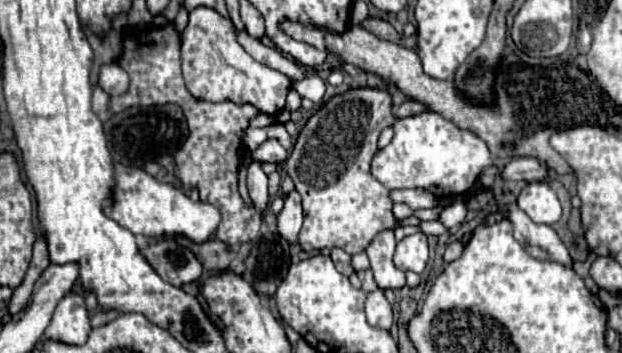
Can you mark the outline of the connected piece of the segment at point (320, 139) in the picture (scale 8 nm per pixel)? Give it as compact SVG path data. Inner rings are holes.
M350 89L342 95L332 97L320 111L316 111L304 125L290 159L286 161L286 171L292 177L298 193L302 195L304 205L304 225L298 235L298 245L302 251L314 249L332 249L340 247L346 253L362 253L374 235L384 229L396 229L396 219L392 215L392 199L388 189L370 175L370 161L378 149L378 135L386 125L392 125L396 119L392 115L392 99L386 91L380 89Z

